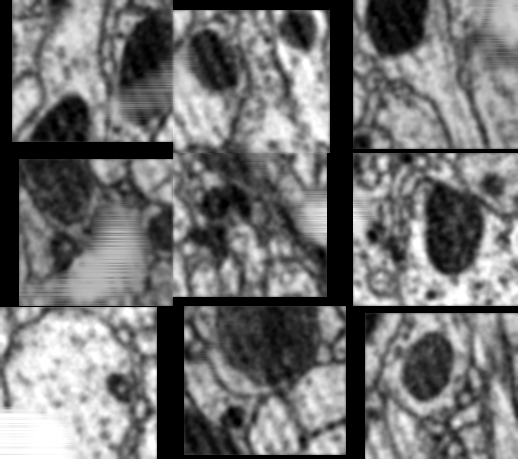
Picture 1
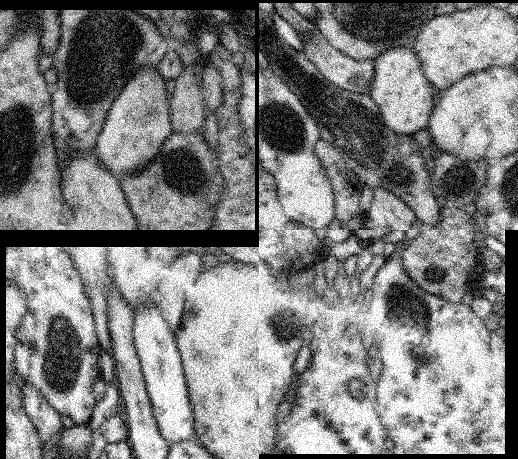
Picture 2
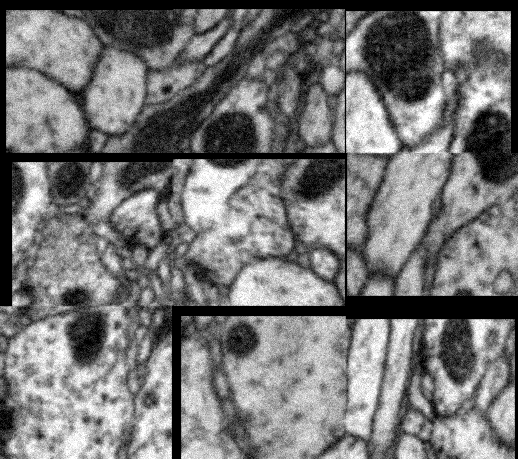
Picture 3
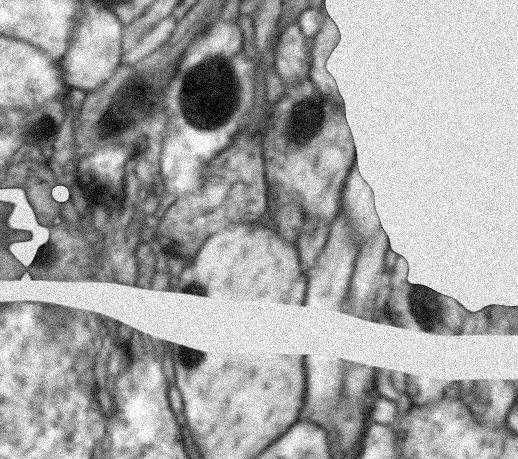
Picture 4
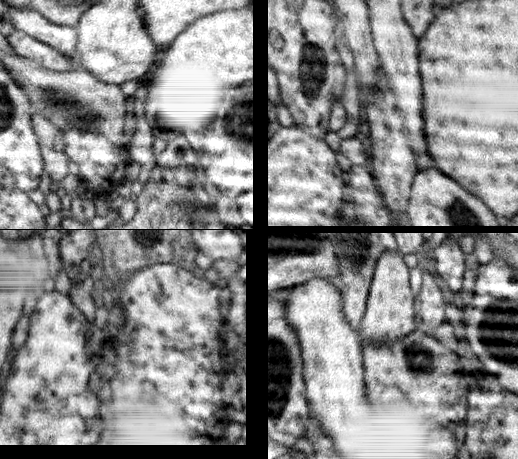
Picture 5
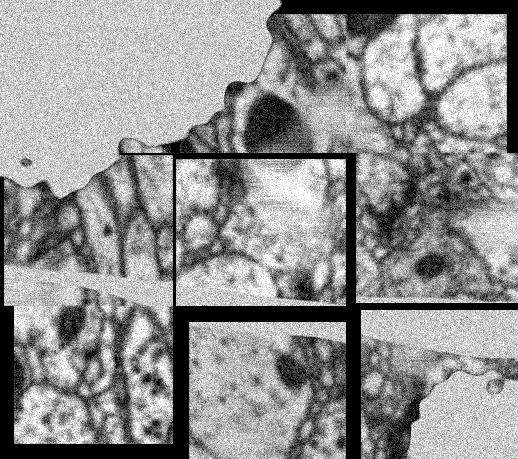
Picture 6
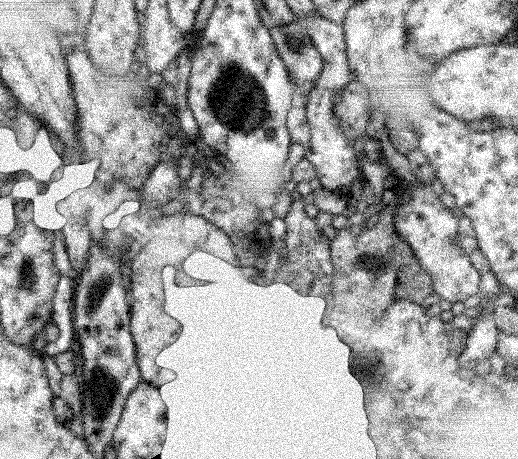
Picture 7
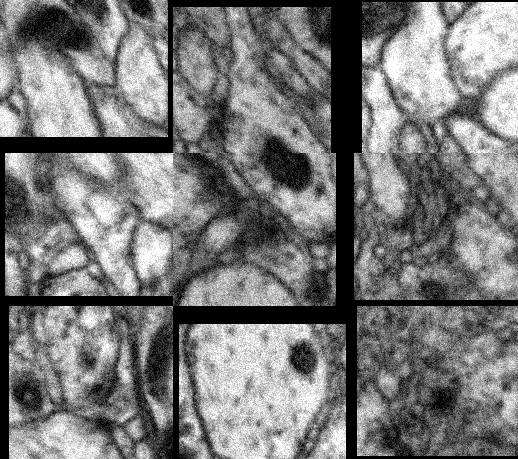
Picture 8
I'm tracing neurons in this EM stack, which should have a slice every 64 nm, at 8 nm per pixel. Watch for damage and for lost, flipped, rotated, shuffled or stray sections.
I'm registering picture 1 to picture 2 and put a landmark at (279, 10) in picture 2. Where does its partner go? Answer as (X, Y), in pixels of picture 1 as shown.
(307, 191)

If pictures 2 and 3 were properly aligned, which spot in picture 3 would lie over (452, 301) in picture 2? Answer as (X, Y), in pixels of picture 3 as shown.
(40, 319)

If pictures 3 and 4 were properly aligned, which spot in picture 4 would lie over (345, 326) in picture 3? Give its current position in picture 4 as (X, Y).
(290, 285)

